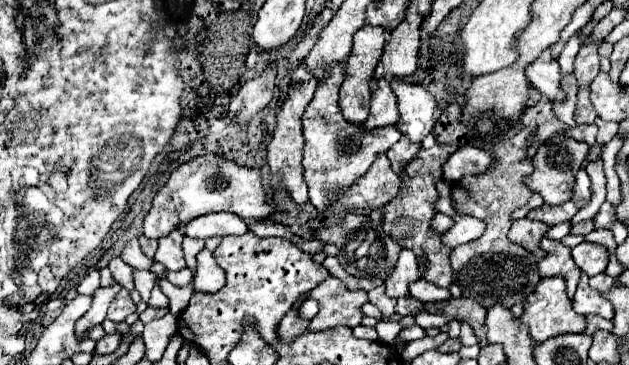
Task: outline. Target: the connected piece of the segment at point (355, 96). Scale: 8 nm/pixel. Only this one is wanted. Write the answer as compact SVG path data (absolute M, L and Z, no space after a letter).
M362 26L354 34L354 46L346 60L346 78L340 86L340 110L346 122L354 126L362 126L368 118L368 106L370 106L370 82L374 76L374 68L382 58L384 48L384 28L380 26Z

